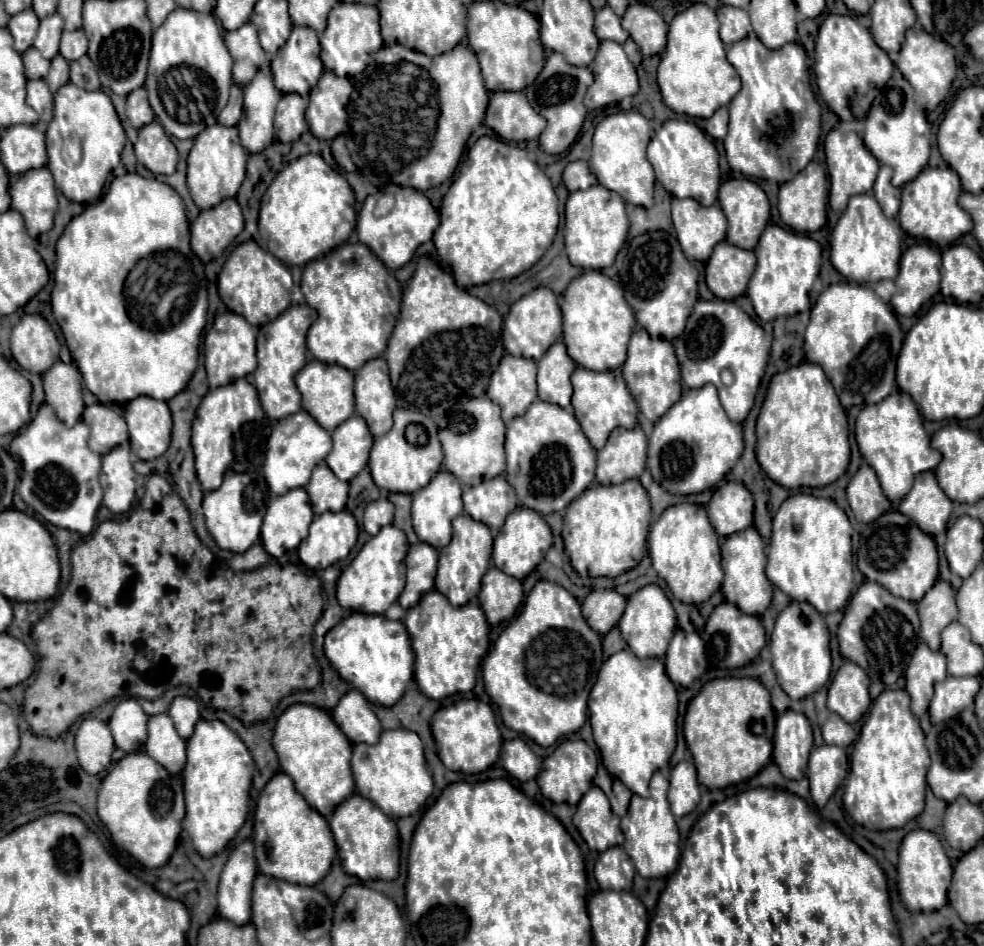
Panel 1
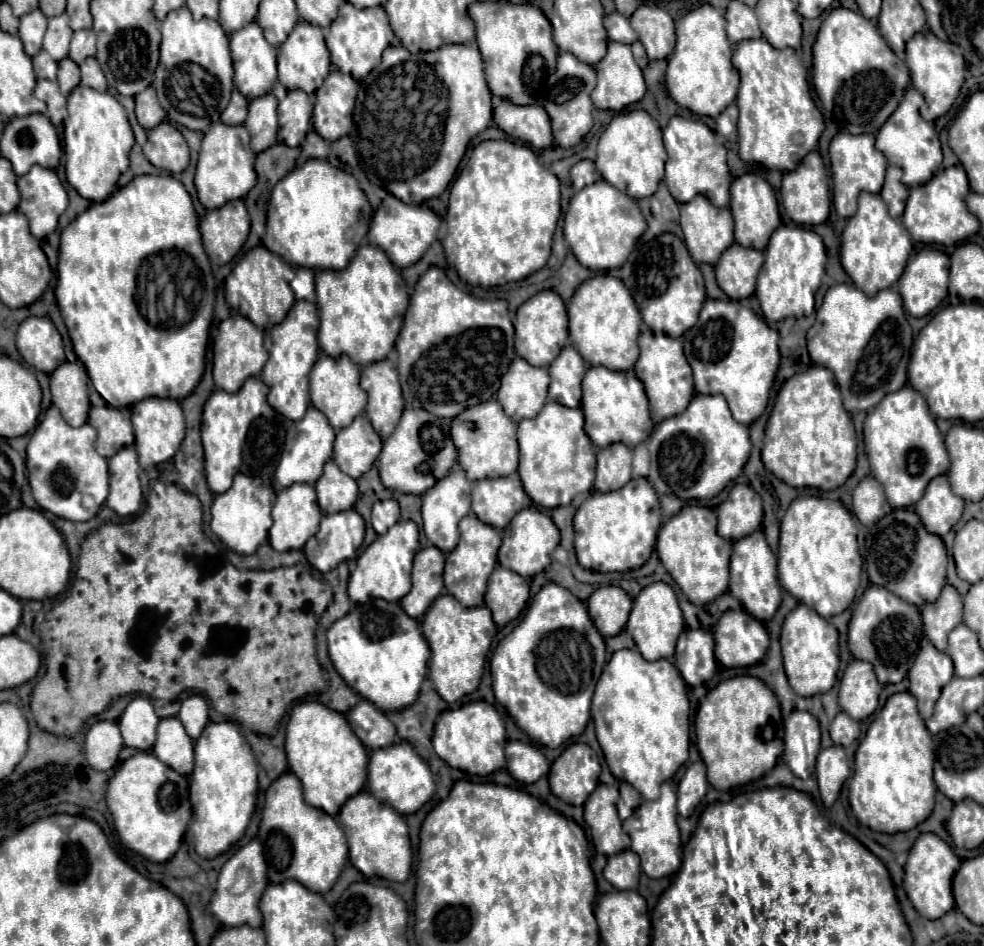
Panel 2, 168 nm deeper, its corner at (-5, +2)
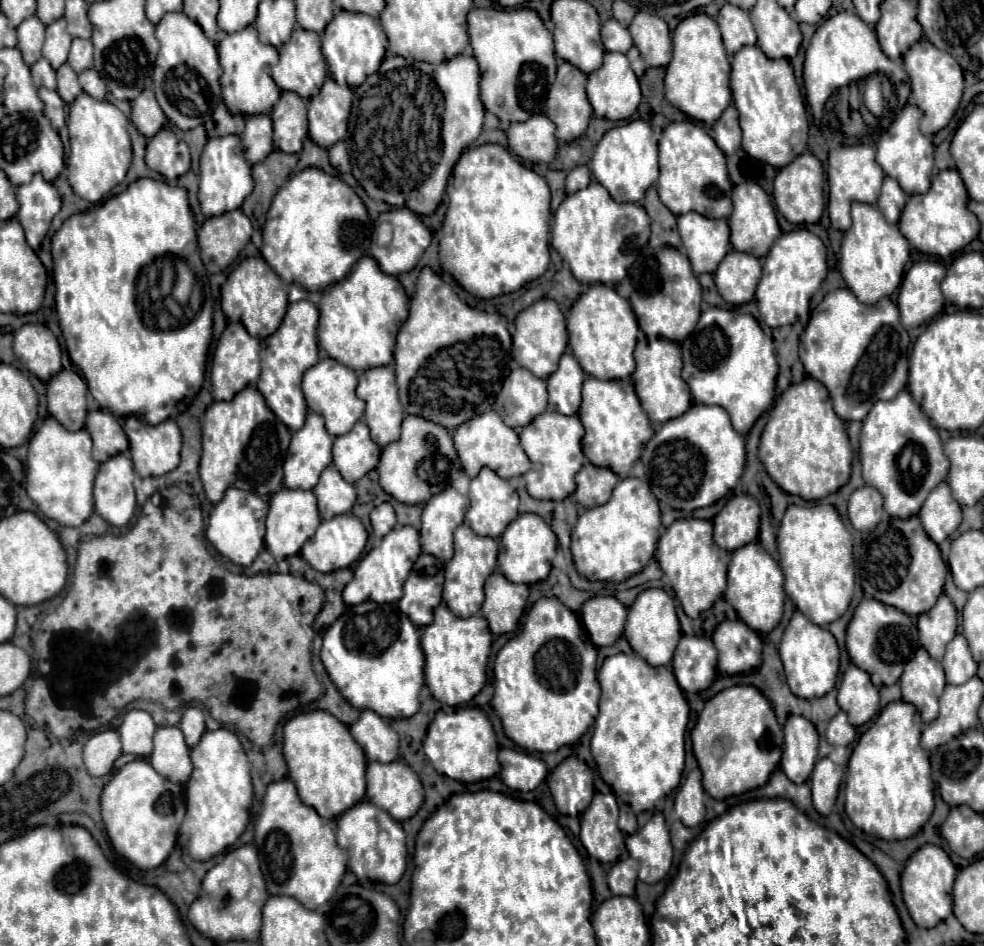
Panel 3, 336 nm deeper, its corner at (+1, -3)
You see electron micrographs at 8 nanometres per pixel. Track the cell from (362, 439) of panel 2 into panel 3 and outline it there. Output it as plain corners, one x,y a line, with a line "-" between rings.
357,423
349,433
335,437
333,443
333,465
349,483
359,481
379,463
381,447
373,443
369,437
369,427
365,423

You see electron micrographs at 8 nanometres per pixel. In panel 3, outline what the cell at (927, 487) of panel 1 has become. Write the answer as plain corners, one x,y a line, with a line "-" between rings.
939,483
929,493
917,517
921,519
921,525
935,543
945,541
951,533
957,531
961,523
961,507
953,499
947,483

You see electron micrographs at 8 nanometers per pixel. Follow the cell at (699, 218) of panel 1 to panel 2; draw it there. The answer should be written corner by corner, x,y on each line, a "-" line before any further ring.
699,196
681,206
681,230
685,236
685,244
695,264
715,264
723,250
733,244
733,218
729,208
717,208
707,198

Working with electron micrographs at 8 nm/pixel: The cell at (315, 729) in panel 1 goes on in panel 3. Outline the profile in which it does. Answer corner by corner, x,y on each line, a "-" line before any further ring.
323,709
295,715
285,723
283,757
301,801
325,819
339,817
365,797
365,753
351,737
349,727

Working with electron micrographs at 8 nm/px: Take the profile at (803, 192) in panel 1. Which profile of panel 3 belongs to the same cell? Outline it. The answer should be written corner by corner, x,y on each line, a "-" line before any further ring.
803,153
799,155
793,163
787,167
779,169
775,177
775,189
773,189
773,199
777,205
777,211
795,225
813,225
821,219
825,199
823,199
823,183
825,183
825,173
819,163
819,159
813,153

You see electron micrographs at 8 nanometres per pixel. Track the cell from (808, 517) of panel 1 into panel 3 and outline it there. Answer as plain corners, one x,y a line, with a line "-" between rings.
789,505
777,533
779,565
785,575
785,593
813,623
825,627
849,607
855,585
853,539
833,505

